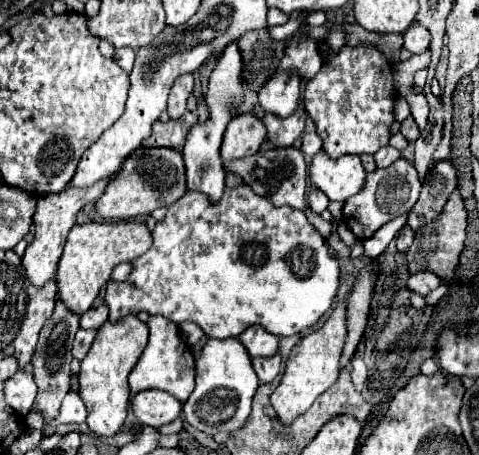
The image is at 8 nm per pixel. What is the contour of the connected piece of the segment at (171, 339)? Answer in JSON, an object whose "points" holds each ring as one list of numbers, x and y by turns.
{"points":[[151,316,147,326,149,326,149,344,143,350,133,372,129,374,129,386,133,392,141,392,145,388,161,388,177,396,181,402,185,402,195,388,195,360,189,350,189,344,181,338,179,326,163,316]]}

